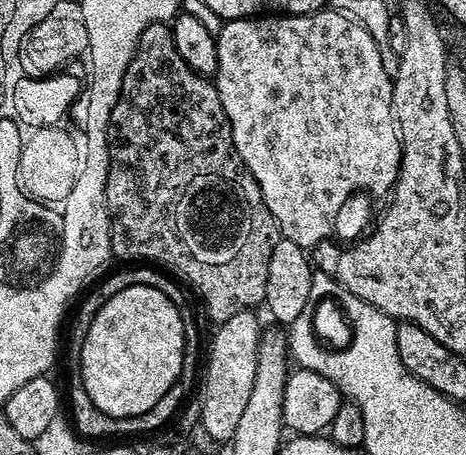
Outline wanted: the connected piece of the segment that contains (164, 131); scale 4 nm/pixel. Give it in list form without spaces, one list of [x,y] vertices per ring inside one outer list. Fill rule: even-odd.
[[[169,24],[149,25],[144,35],[140,35],[132,63],[128,63],[128,71],[124,71],[124,83],[118,96],[118,102],[110,116],[108,144],[110,146],[110,170],[106,184],[106,206],[110,212],[111,254],[115,258],[123,257],[126,263],[153,263],[155,266],[165,267],[175,278],[181,279],[186,285],[190,284],[198,292],[199,299],[206,304],[207,315],[214,320],[214,323],[232,319],[232,315],[245,309],[253,310],[261,306],[266,299],[268,259],[272,259],[272,247],[276,247],[280,239],[278,224],[264,203],[264,195],[256,179],[248,171],[248,167],[236,151],[230,130],[230,120],[220,103],[217,84],[209,76],[202,76],[201,73],[190,69],[177,50],[173,39],[173,28]]]

